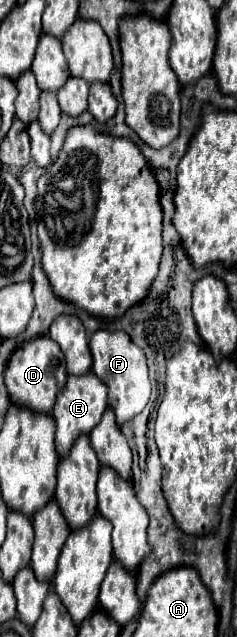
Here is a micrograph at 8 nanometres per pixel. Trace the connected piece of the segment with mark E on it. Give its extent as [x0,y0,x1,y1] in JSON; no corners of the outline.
[51,372,107,458]

